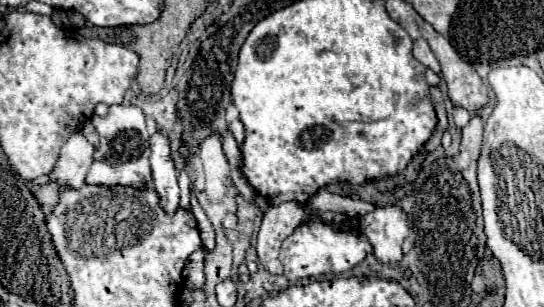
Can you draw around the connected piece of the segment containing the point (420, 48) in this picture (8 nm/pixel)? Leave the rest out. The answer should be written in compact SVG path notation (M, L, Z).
M416 39L412 53L414 53L414 57L416 57L424 67L428 67L428 69L432 69L434 73L440 75L438 59L434 57L434 53L432 53L432 49L428 47L428 41L426 41L426 39Z

